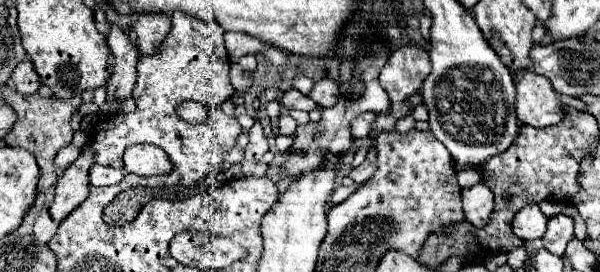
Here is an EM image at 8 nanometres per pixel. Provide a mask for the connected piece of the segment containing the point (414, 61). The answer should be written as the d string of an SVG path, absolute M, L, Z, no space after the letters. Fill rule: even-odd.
M415 45L401 47L401 49L397 49L397 51L389 57L389 61L387 61L387 65L383 67L379 79L383 79L383 89L389 93L389 99L391 99L391 113L377 117L377 121L375 121L373 131L371 131L369 137L377 137L377 133L381 133L381 131L393 131L395 121L397 121L399 117L403 117L403 115L409 113L409 107L411 107L411 105L407 103L407 97L411 97L413 93L417 93L417 91L421 89L421 83L423 83L423 79L429 75L429 71L431 71L429 55L427 55L427 51L421 49L421 47L415 47Z

